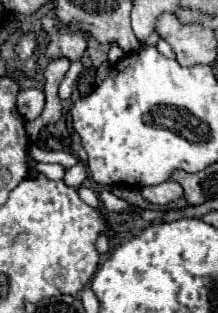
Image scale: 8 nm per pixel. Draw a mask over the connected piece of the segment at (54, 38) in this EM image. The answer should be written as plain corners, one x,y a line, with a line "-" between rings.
44,17
42,19
42,27
48,31
48,43
46,43
46,55
50,57
68,57
70,61
76,61
84,55
86,51
86,41
88,41
88,33
64,33
60,29
56,29
54,19

